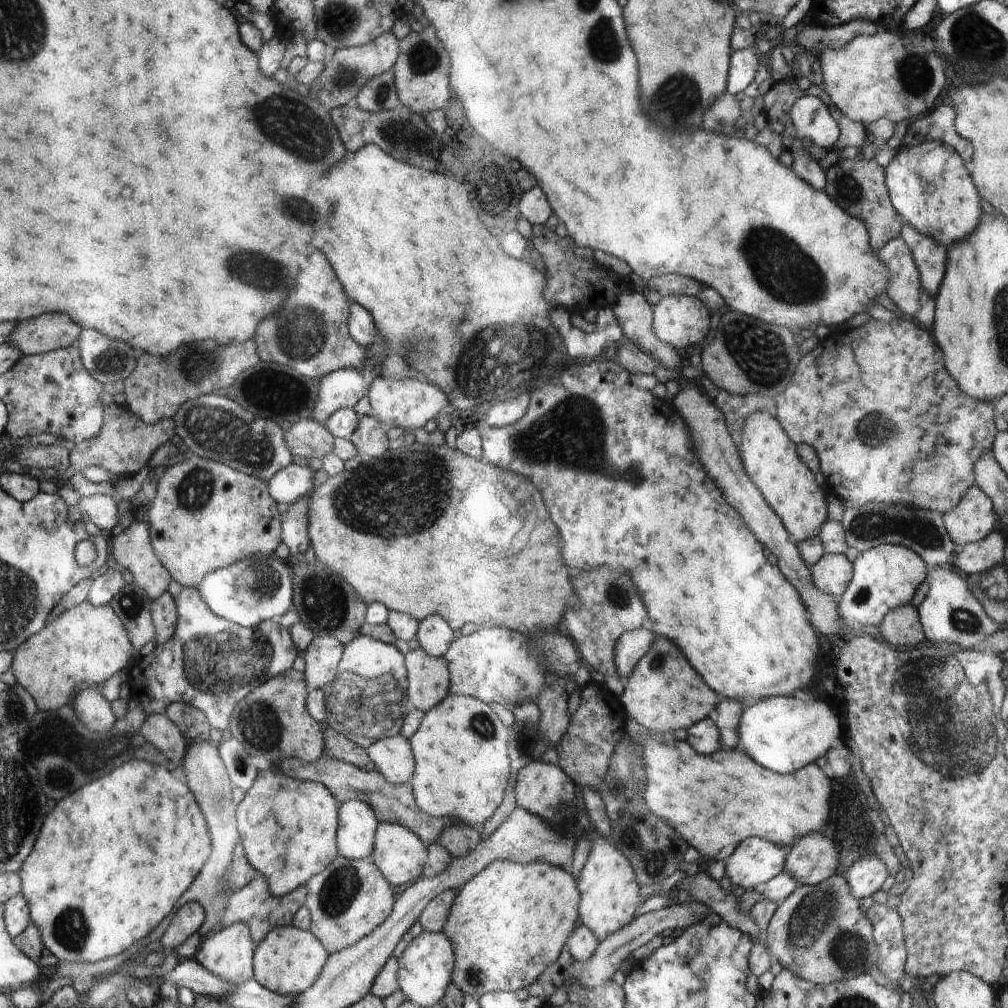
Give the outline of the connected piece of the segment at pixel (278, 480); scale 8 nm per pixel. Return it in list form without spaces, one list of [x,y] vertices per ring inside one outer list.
[[[307,463],[303,466],[290,464],[267,483],[270,496],[277,504],[282,503],[284,507],[290,506],[313,492],[316,486],[314,476],[316,476],[316,471],[311,469]]]

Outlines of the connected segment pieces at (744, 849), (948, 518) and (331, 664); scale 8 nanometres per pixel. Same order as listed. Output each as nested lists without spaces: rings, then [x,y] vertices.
[[[762,838],[744,840],[738,844],[738,852],[725,860],[725,874],[732,885],[746,891],[760,889],[768,880],[785,870],[784,862],[790,850]]]
[[[975,484],[966,491],[956,508],[941,515],[956,549],[986,538],[997,521],[992,499]]]
[[[334,636],[316,637],[303,652],[306,660],[306,684],[310,690],[325,689],[335,679],[344,646]]]

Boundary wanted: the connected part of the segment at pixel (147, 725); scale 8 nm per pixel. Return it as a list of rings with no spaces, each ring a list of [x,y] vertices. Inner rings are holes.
[[[152,714],[145,719],[141,732],[145,741],[156,746],[167,760],[180,767],[184,760],[186,746],[184,746],[184,738],[182,738],[184,734],[180,734],[181,730],[178,725],[165,715]]]

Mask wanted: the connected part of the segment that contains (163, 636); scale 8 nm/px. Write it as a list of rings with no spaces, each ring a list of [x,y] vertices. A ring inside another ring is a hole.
[[[166,592],[161,598],[151,602],[150,610],[155,628],[153,640],[157,645],[168,643],[176,634],[177,621],[180,619],[176,599]]]

